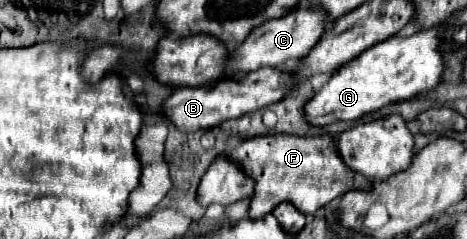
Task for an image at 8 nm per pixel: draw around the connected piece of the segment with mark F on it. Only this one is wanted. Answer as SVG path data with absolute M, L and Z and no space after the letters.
M264 134L236 142L228 152L228 158L234 160L256 182L248 216L262 218L280 202L294 204L302 214L314 214L348 190L368 190L370 180L346 168L340 154L330 150L330 144L330 136L300 138L290 134Z

